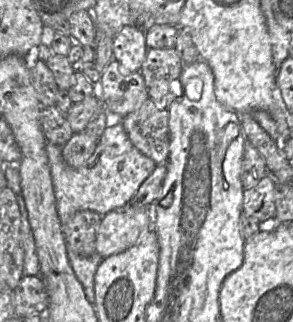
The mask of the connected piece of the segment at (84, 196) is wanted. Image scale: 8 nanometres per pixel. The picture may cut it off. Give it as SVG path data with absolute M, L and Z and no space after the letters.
M122 122L114 126L106 126L95 151L79 167L72 167L65 162L62 146L46 142L45 148L62 229L77 211L92 210L103 216L125 206L157 166L151 158L132 144Z

